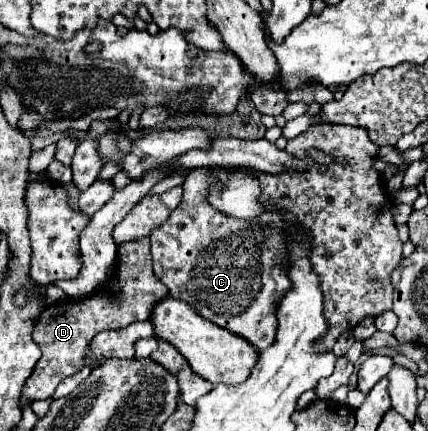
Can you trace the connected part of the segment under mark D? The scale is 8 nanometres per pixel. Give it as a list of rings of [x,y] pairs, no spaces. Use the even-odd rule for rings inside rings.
[[[149,239],[133,241],[131,245],[119,245],[117,249],[117,275],[123,287],[123,293],[119,297],[113,297],[111,293],[95,293],[87,299],[79,301],[65,301],[59,305],[51,305],[41,313],[41,319],[33,331],[35,343],[41,347],[43,357],[35,365],[31,377],[27,379],[21,397],[19,407],[23,409],[25,403],[33,403],[37,399],[47,399],[53,395],[55,387],[65,379],[75,375],[83,369],[83,353],[87,351],[87,345],[93,341],[97,333],[103,329],[121,329],[135,321],[147,321],[151,317],[153,305],[167,297],[167,287],[155,279],[151,269],[151,255],[149,255]]]

